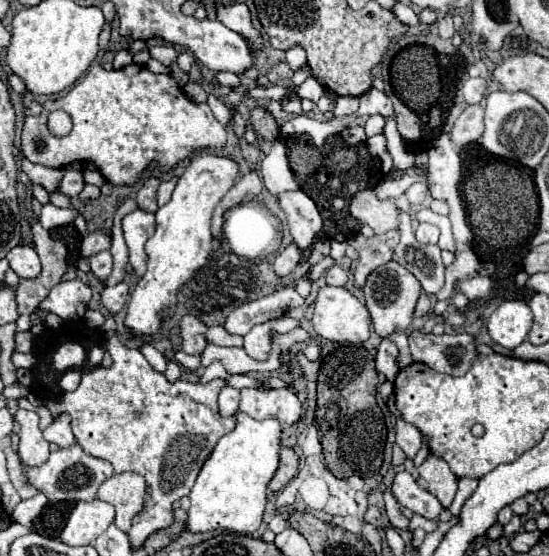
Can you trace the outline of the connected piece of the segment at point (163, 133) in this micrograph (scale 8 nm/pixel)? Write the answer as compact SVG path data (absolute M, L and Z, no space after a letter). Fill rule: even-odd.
M92 65L90 71L80 79L68 93L60 95L58 99L46 101L44 111L38 117L26 117L24 131L22 131L22 153L32 163L42 163L46 167L64 167L72 161L94 161L98 171L114 185L132 185L140 173L150 165L150 161L156 161L164 171L172 169L178 161L192 155L196 149L216 149L224 147L226 143L226 131L212 115L210 107L206 103L196 105L192 103L182 89L176 85L176 81L170 75L152 75L146 67L140 65L128 65L122 69L104 71L102 65ZM54 109L62 109L72 117L72 133L66 137L52 137L46 129L46 115ZM36 141L40 141L44 147L38 149Z

